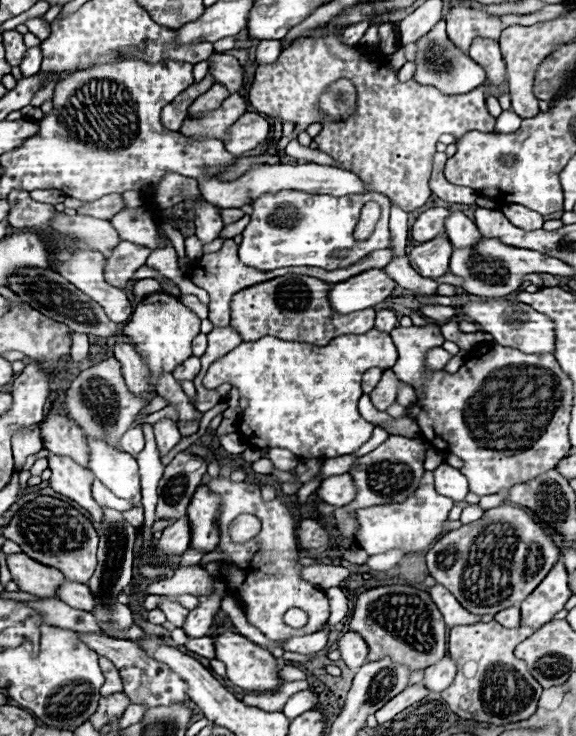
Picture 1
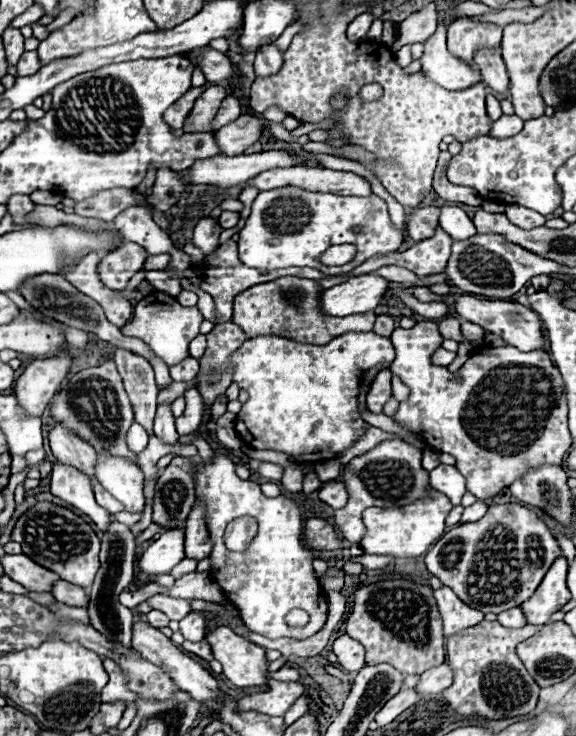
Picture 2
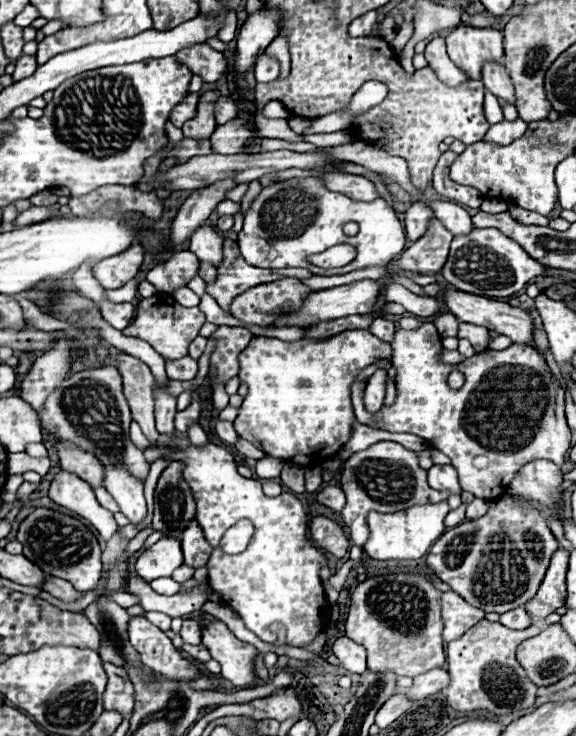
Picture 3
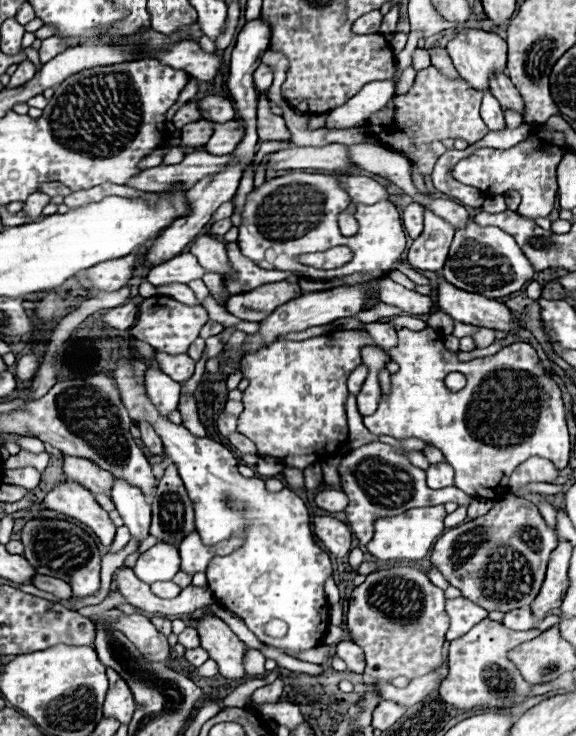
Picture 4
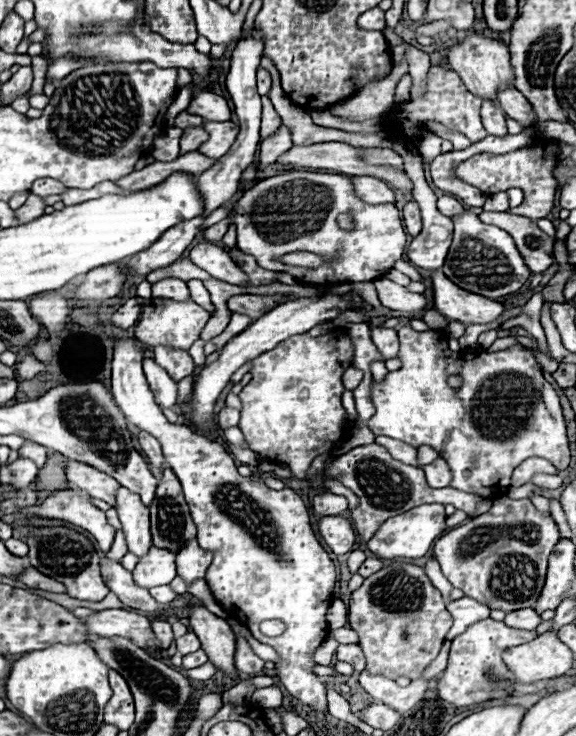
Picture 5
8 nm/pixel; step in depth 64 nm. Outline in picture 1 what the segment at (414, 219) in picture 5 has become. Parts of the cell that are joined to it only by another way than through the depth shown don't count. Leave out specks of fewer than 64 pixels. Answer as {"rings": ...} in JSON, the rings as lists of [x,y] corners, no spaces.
{"rings":[[[430,208],[426,212],[422,212],[418,216],[418,220],[414,222],[412,226],[412,238],[418,240],[418,242],[428,242],[436,236],[442,236],[446,234],[444,230],[444,220],[450,216],[450,210],[448,208]]]}

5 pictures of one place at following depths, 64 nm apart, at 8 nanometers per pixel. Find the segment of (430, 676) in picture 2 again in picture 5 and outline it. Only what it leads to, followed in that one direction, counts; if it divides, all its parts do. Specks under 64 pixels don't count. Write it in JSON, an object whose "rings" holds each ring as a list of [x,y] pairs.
{"rings":[[[366,670],[360,674],[360,684],[372,698],[386,702],[388,706],[392,706],[394,710],[398,710],[402,714],[424,698],[424,694],[428,690],[428,682],[430,680],[418,678],[418,680],[412,680],[410,686],[402,688],[402,686],[394,684],[390,678],[372,676],[372,674],[366,674]]]}

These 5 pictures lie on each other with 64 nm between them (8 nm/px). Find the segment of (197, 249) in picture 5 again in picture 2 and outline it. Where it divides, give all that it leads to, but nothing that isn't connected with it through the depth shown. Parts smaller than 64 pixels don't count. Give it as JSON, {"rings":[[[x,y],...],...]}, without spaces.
{"rings":[[[208,216],[200,218],[196,228],[194,228],[194,244],[204,250],[204,256],[212,254],[218,246],[218,236],[220,236],[222,228],[218,226],[218,220],[212,220]]]}

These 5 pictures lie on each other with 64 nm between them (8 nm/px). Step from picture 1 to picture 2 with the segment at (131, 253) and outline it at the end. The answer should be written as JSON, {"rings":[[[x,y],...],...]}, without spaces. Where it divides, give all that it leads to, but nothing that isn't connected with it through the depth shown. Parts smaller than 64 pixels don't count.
{"rings":[[[122,242],[116,250],[108,252],[102,260],[100,260],[100,278],[106,286],[110,286],[112,290],[124,290],[128,280],[142,270],[144,260],[146,260],[148,252],[134,244],[134,242]]]}

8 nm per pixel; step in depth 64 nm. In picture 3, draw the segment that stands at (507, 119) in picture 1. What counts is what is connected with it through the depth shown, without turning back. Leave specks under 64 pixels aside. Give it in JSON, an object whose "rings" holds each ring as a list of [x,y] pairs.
{"rings":[[[518,117],[518,120],[502,122],[492,125],[483,140],[496,142],[496,144],[510,144],[514,138],[520,138],[527,130],[528,124]]]}

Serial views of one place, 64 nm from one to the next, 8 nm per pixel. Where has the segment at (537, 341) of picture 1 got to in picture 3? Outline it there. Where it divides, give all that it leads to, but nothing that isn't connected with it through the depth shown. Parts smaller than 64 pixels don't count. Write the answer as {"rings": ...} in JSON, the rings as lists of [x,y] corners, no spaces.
{"rings":[[[450,288],[444,290],[444,304],[446,304],[448,312],[452,312],[460,322],[484,326],[490,332],[510,336],[512,344],[532,346],[532,342],[534,342],[534,320],[530,316],[530,312],[526,312],[518,306],[510,306],[506,302],[498,302],[498,300],[490,300],[490,298],[478,298],[474,294],[462,294],[460,290],[450,290]]]}

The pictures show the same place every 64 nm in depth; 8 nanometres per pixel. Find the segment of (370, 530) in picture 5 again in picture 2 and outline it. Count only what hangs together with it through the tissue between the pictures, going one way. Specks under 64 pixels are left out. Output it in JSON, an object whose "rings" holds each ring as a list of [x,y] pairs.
{"rings":[[[400,438],[384,440],[366,454],[352,458],[344,468],[342,480],[348,486],[350,498],[342,510],[334,512],[334,522],[338,532],[350,544],[358,544],[362,540],[362,534],[366,532],[366,528],[362,526],[362,510],[370,506],[380,508],[406,506],[422,498],[424,492],[428,490],[428,472],[422,468],[422,450]]]}

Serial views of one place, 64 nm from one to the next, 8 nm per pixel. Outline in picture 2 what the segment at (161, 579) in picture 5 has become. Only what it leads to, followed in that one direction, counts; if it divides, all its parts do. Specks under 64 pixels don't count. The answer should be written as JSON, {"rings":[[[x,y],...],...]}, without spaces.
{"rings":[[[172,528],[146,548],[140,556],[140,570],[152,576],[168,574],[184,556],[184,528]]]}

